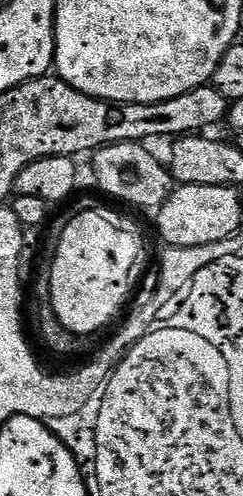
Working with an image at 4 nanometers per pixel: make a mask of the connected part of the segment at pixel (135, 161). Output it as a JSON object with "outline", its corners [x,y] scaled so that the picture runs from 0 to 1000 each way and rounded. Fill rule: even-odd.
{"outline":[[[588,288],[440,290],[374,308],[379,347],[395,353],[395,371],[444,395],[498,403],[510,411],[547,411],[560,419],[658,421],[716,385],[704,345],[642,325],[626,306],[605,306]]]}

